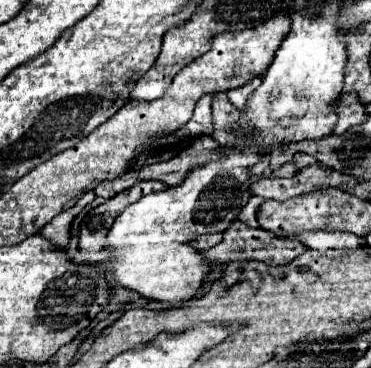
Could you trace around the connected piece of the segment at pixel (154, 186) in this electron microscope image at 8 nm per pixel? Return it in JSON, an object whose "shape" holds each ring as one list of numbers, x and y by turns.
{"shape":[[142,180,136,182,130,190,116,194,114,198,110,198,108,202,96,206,80,224,80,234,78,234,78,248,83,252,96,252,106,248,105,241,101,241,106,232,110,230,110,226,114,224,114,220,118,218,118,214,132,202,138,202,142,196,152,192,160,192,166,190,168,186,164,182,158,180]]}

